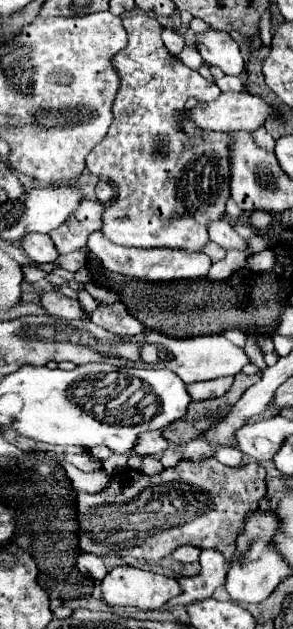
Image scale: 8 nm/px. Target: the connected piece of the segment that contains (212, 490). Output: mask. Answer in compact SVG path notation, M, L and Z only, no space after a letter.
M209 459L205 463L193 463L193 461L179 461L175 467L171 469L163 469L159 475L153 475L153 477L145 477L143 473L139 471L123 471L123 473L117 473L113 475L111 483L101 491L101 493L83 493L83 491L77 491L77 513L79 515L89 515L89 531L83 531L79 533L79 543L81 543L81 551L83 553L93 553L93 555L101 555L101 557L137 557L137 559L147 559L147 561L159 561L163 557L169 557L171 551L179 545L195 545L199 549L217 549L223 553L225 561L231 563L231 557L235 553L235 541L237 537L241 535L243 527L245 527L245 515L249 511L257 511L259 509L259 501L265 497L265 469L259 465L259 463L249 463L249 465L243 465L243 467L227 467L223 463L219 463L217 459Z

